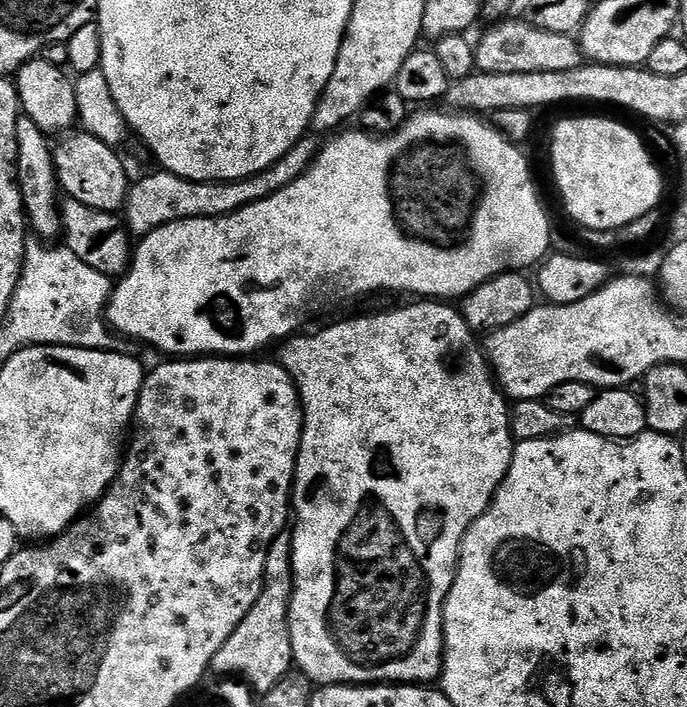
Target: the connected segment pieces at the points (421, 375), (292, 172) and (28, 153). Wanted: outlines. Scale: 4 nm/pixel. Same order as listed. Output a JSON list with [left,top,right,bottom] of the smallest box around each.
[[282,302,514,686],[122,138,318,238],[18,115,62,242]]

